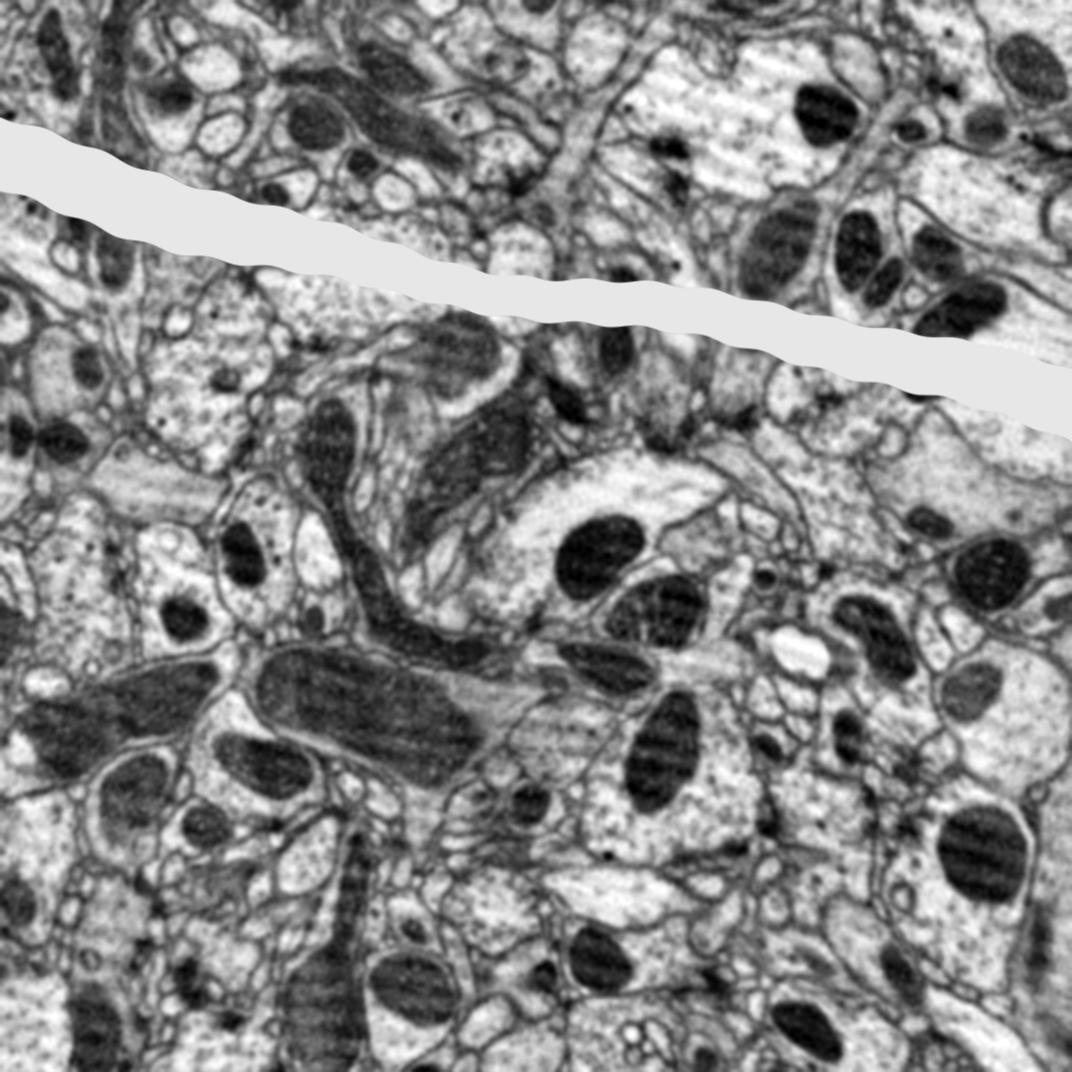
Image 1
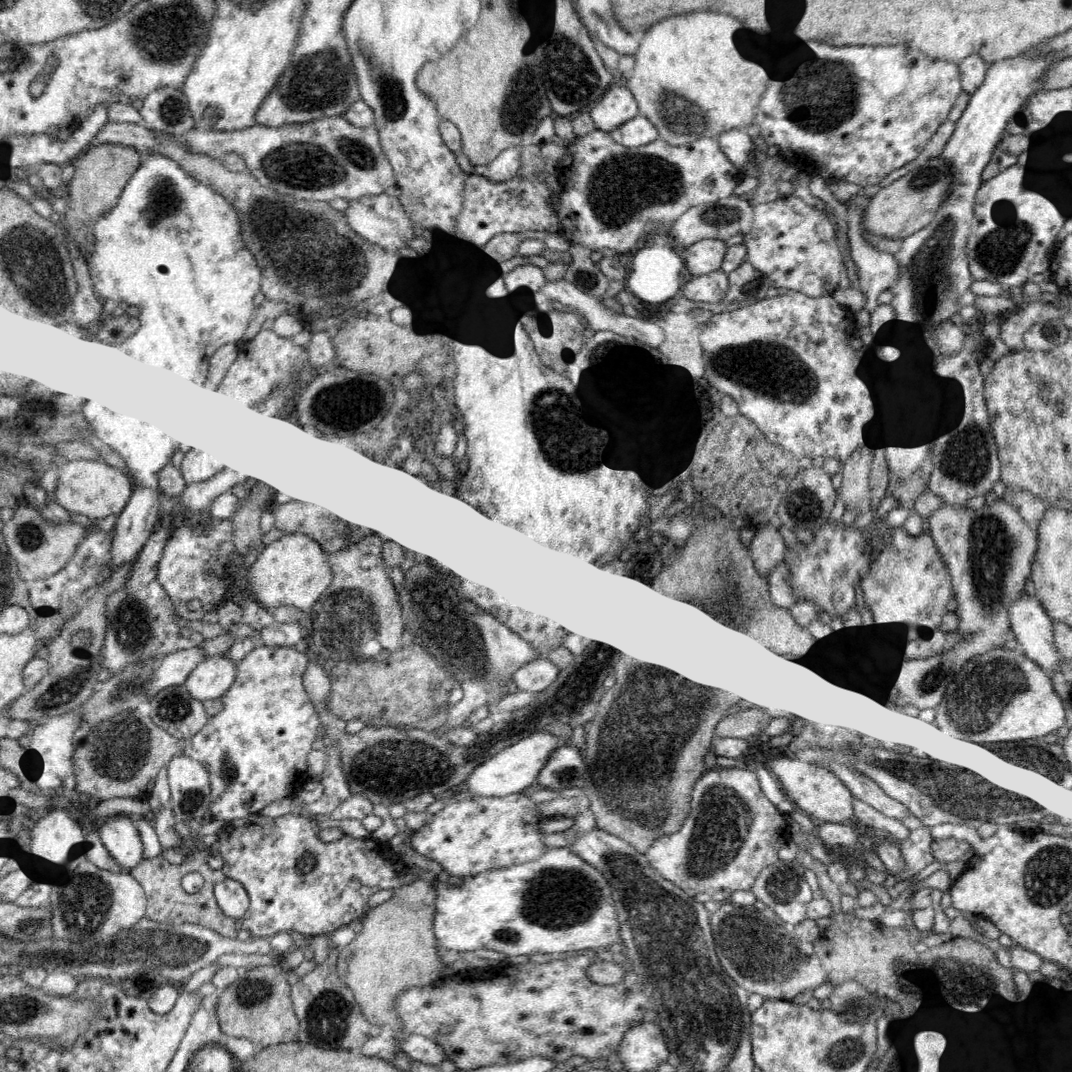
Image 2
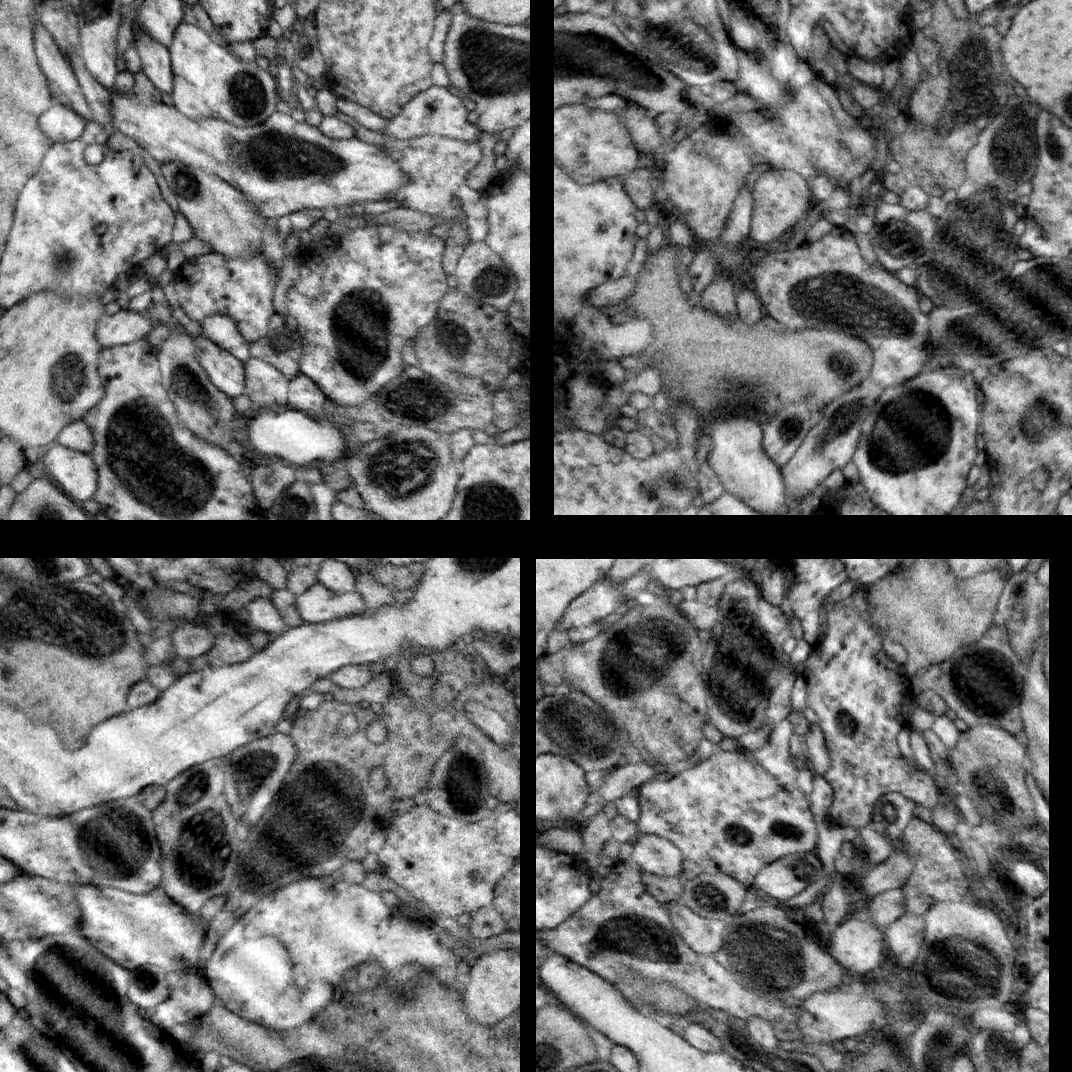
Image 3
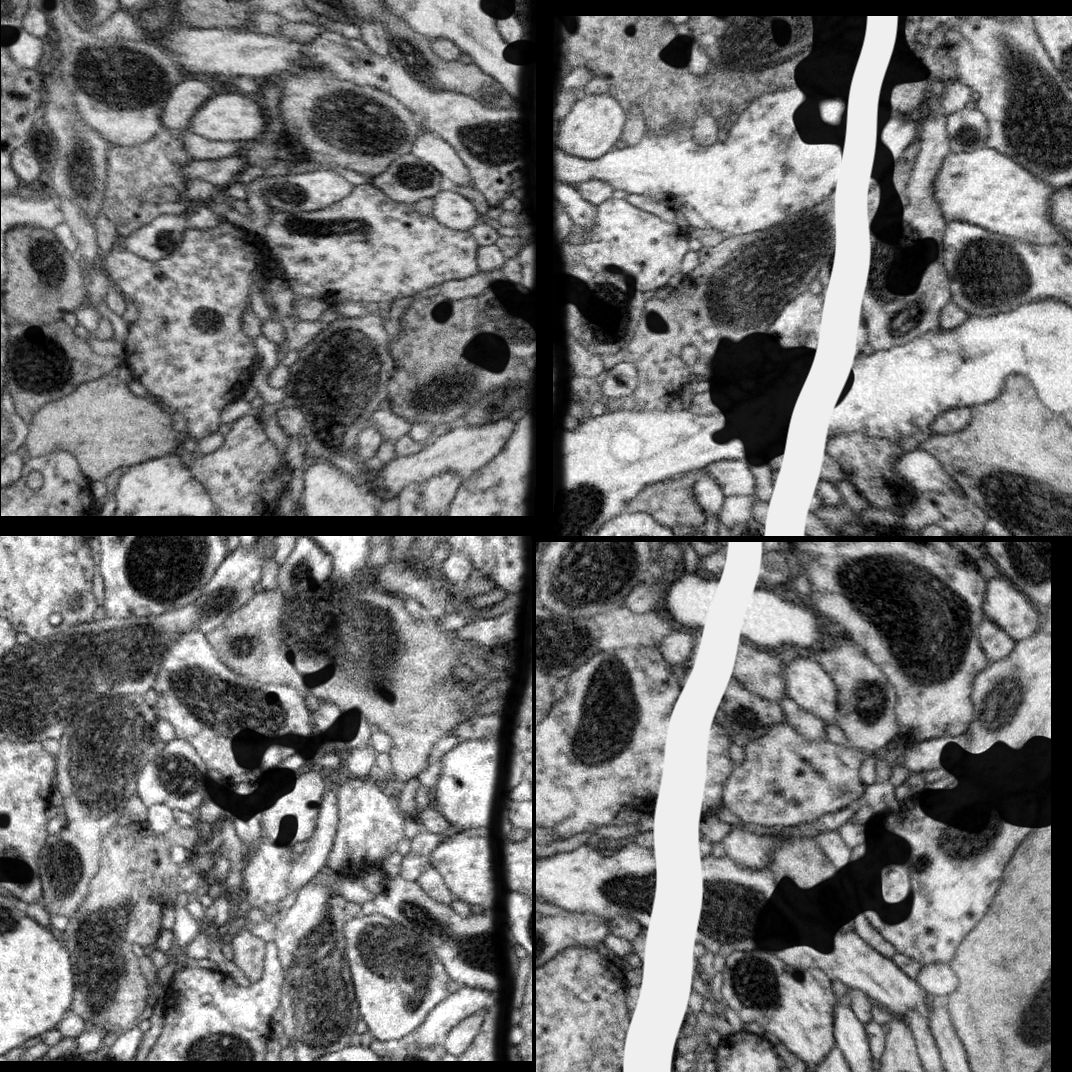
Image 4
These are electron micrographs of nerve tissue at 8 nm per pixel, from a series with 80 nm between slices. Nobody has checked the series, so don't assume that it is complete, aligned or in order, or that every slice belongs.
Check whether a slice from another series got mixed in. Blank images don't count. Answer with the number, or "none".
none

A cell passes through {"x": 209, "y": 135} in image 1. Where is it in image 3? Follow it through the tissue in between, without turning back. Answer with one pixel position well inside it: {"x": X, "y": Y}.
{"x": 858, "y": 946}

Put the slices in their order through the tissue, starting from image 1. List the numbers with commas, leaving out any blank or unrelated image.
1, 2, 4, 3

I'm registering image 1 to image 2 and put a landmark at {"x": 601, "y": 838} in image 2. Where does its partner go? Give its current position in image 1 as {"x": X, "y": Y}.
{"x": 249, "y": 653}

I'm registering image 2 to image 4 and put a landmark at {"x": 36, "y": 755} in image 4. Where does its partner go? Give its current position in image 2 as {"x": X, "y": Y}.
{"x": 763, "y": 1013}

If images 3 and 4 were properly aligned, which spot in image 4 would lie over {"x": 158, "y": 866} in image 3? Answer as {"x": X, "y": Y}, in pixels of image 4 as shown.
{"x": 947, "y": 249}

